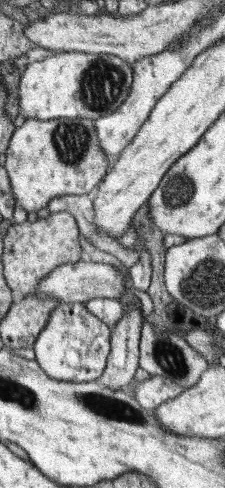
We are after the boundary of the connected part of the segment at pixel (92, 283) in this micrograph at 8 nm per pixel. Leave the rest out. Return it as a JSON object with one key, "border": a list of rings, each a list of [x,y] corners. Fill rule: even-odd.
{"border":[[[82,259],[73,263],[66,263],[56,267],[50,275],[36,286],[36,293],[54,295],[62,303],[85,303],[93,298],[114,298],[119,299],[126,288],[126,277],[120,270],[110,264],[100,262],[86,262]]]}

